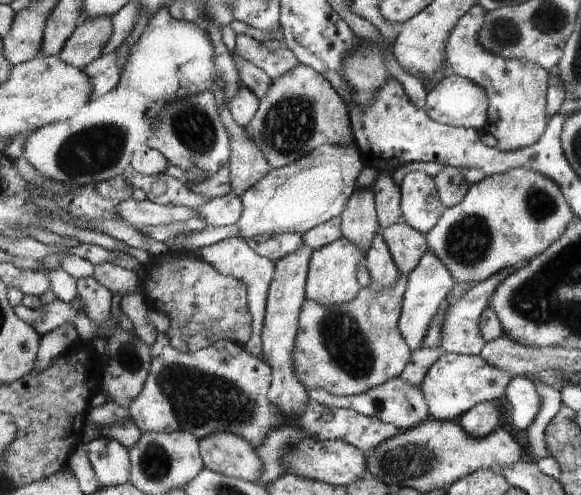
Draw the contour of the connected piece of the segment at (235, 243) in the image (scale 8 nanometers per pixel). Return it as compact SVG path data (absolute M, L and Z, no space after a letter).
M229 237L219 240L217 244L212 244L205 250L197 251L193 254L204 259L210 266L213 266L213 269L220 271L222 274L233 276L246 283L249 294L249 311L253 316L253 327L252 338L244 345L244 348L248 354L255 356L257 359L264 359L262 333L264 330L270 287L276 272L276 264L269 260L269 258L257 254L253 248L249 247L249 244L243 237Z

